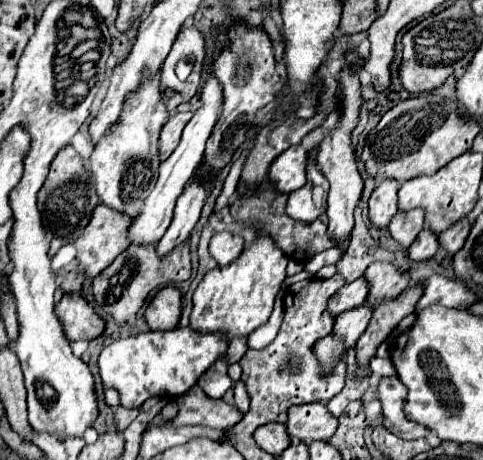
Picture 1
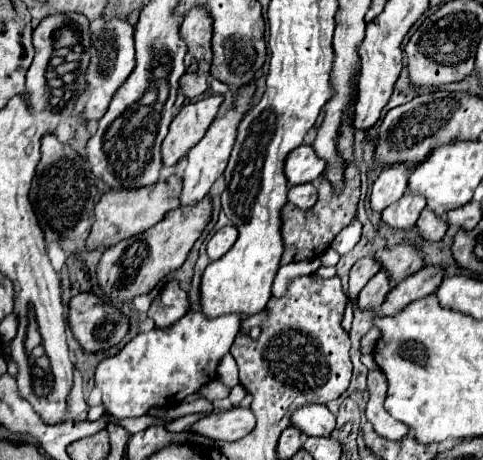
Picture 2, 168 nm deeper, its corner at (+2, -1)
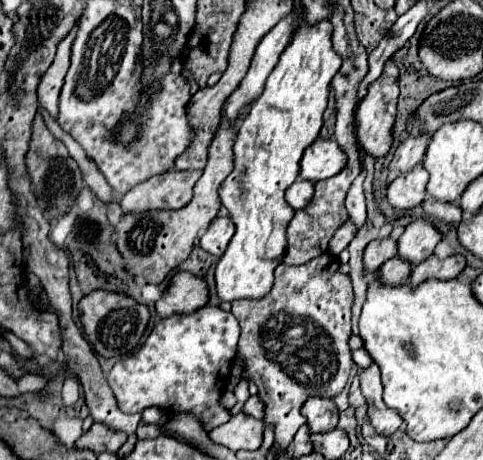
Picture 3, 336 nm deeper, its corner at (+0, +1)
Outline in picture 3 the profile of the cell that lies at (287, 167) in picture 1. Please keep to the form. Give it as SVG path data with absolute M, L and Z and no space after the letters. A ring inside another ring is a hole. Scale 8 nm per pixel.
M317 138L303 154L301 158L301 172L299 178L319 182L327 180L343 170L347 162L347 156L343 150L339 150L339 144L335 140L323 140Z

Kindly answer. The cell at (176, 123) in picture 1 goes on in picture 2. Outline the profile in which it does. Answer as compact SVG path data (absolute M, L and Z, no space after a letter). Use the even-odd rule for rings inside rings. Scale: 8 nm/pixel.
M215 94L197 102L189 102L181 108L181 112L173 118L169 126L169 134L163 140L161 156L165 166L175 166L179 158L187 156L189 148L205 136L207 128L215 120L215 114L223 102L223 96Z

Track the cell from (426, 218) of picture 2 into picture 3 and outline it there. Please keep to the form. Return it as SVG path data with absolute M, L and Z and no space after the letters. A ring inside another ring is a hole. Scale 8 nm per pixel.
M425 200L423 208L433 218L439 218L439 220L445 220L445 222L451 222L451 224L459 224L461 222L463 210L461 210L459 204L439 202L439 200Z

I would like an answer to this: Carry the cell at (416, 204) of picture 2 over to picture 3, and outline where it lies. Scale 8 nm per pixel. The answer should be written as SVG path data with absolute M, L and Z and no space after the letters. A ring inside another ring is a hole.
M419 162L409 172L401 174L399 178L395 178L389 184L389 190L387 190L389 204L393 208L399 208L399 210L413 208L413 206L421 204L425 198L427 180L429 180L429 174L427 174L423 162Z

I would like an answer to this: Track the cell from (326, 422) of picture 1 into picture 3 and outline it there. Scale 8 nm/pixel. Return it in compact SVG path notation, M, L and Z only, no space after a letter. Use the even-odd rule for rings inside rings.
M309 398L303 404L303 416L307 418L307 426L311 428L311 432L329 432L337 426L339 410L333 400Z

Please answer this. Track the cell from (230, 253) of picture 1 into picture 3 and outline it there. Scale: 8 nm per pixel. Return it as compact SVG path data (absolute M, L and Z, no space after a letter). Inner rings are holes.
M227 216L227 218L215 218L207 232L201 236L201 248L213 256L221 256L229 244L229 240L233 238L235 234L235 226L233 226L233 220Z

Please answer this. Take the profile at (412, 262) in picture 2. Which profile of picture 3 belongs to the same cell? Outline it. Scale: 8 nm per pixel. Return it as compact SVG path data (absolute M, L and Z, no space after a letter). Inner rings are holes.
M425 218L413 220L397 242L399 256L409 260L413 266L417 266L419 262L427 260L433 254L441 238L443 238L441 232L429 220Z

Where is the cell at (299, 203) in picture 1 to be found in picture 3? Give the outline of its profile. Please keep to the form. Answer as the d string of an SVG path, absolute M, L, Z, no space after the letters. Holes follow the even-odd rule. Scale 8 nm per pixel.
M297 180L289 190L287 190L287 202L295 208L301 210L303 206L307 206L313 198L313 182L307 180Z

